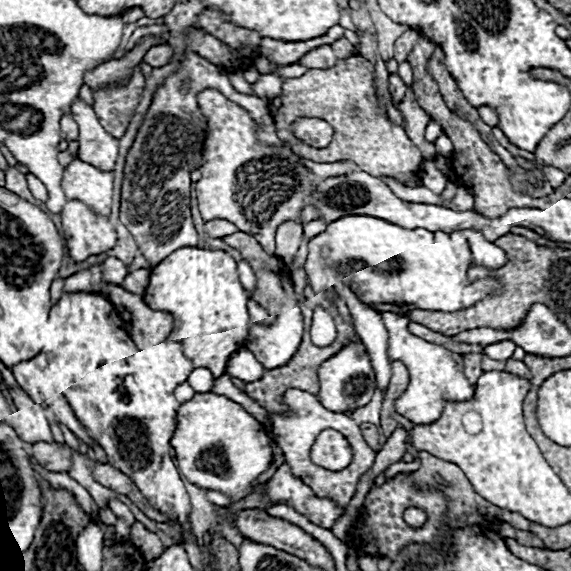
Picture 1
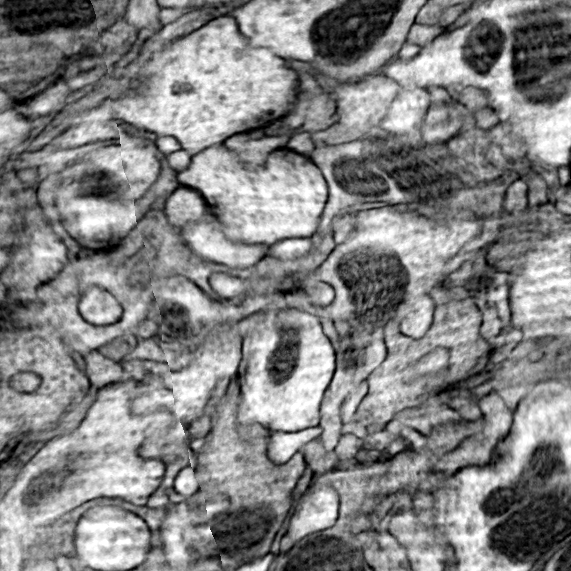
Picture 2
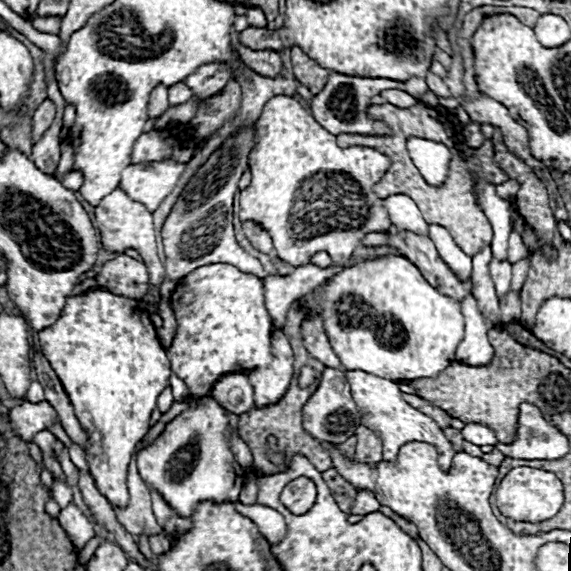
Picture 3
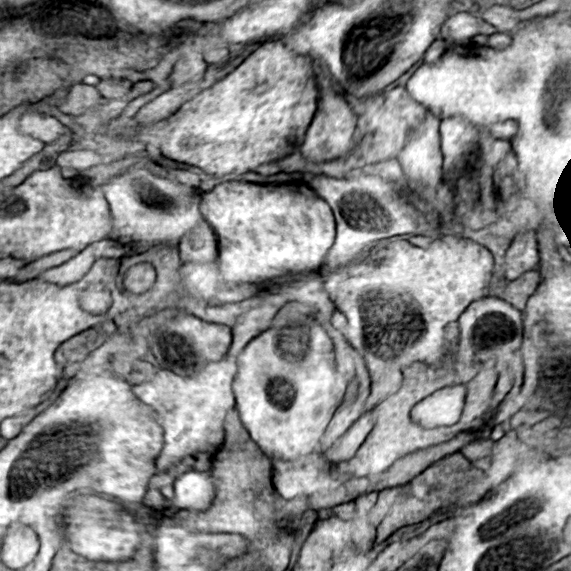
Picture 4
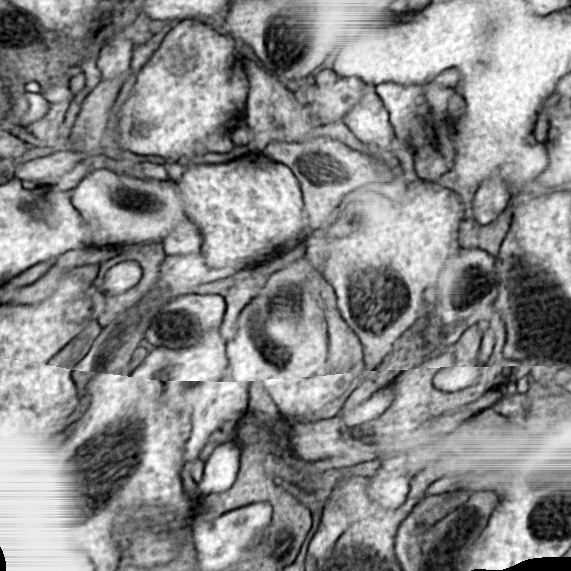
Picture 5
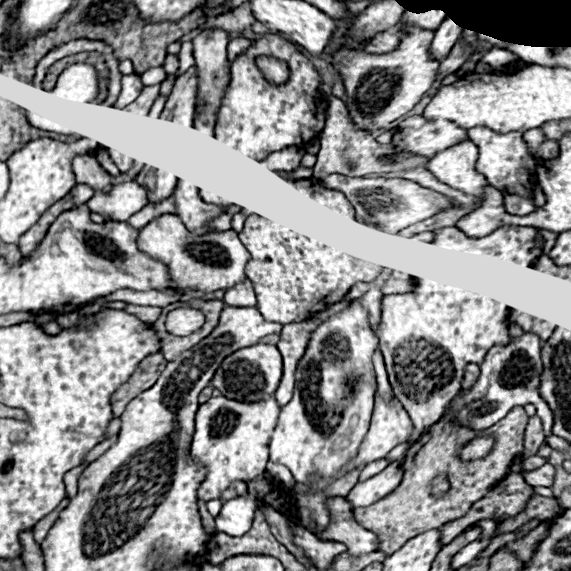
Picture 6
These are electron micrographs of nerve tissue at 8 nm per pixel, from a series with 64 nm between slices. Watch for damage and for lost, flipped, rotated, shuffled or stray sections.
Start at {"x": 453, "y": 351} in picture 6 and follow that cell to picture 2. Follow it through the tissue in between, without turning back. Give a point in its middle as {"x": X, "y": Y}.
{"x": 389, "y": 266}

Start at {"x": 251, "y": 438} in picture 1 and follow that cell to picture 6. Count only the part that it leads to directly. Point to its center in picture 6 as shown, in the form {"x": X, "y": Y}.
{"x": 212, "y": 263}

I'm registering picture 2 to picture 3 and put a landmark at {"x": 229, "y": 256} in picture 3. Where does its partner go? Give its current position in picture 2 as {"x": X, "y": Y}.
{"x": 333, "y": 204}

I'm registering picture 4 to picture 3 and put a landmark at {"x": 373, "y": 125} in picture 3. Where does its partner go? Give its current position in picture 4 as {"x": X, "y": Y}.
{"x": 474, "y": 355}

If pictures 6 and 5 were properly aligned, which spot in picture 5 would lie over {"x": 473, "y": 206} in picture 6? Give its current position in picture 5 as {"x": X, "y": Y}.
{"x": 392, "y": 172}

